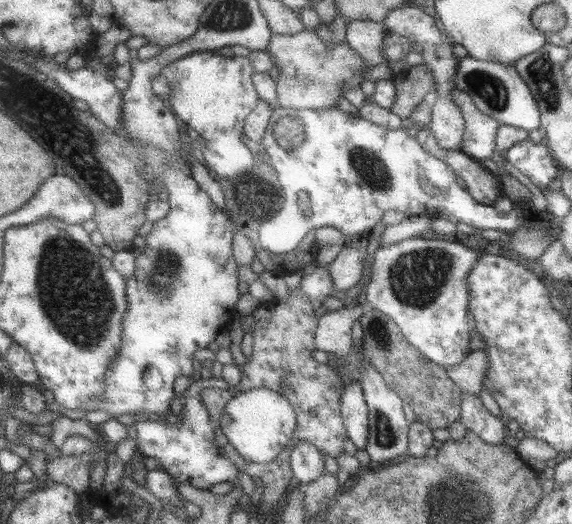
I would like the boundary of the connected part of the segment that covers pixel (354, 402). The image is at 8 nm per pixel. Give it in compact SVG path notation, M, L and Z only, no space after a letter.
M351 383L342 386L340 417L348 439L357 449L363 449L367 441L368 409L360 384Z

